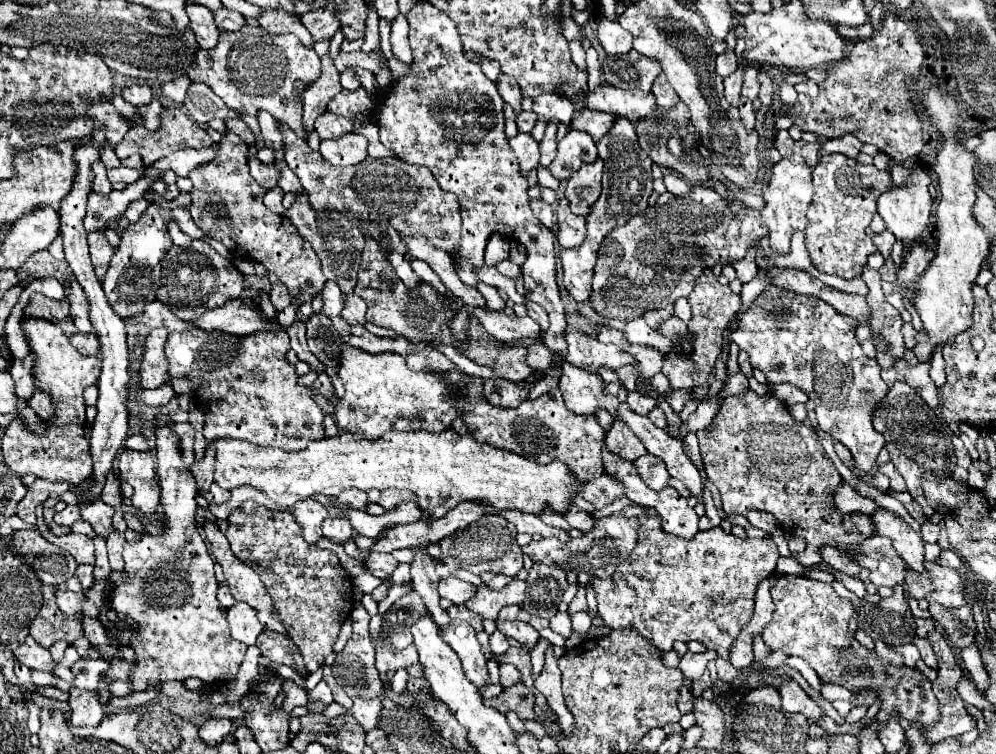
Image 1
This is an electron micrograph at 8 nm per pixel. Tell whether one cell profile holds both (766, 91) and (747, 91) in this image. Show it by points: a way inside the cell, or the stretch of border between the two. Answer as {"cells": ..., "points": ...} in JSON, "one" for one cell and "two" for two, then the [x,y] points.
{"cells":"two","points":[[758,98],[760,91],[759,75],[761,70]]}

